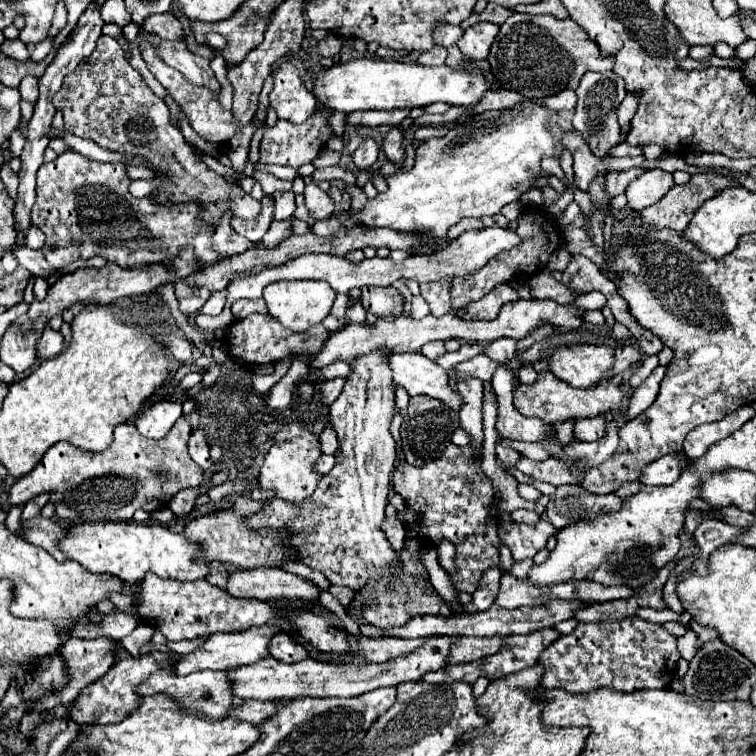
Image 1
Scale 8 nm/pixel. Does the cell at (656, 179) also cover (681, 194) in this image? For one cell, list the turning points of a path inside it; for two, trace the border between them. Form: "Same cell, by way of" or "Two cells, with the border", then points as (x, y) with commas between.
Two cells, with the border (640, 213), (644, 209), (659, 203), (675, 185)

